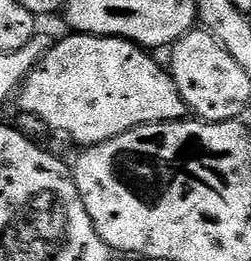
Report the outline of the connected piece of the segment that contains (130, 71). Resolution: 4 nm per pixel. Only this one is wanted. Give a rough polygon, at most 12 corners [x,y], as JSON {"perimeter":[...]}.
{"perimeter":[[113,35],[65,36],[21,109],[87,149],[189,118],[169,68]]}

